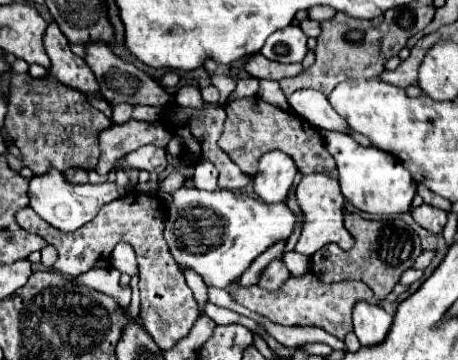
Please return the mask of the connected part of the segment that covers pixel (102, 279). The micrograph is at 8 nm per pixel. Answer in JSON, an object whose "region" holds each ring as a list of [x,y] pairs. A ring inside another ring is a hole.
{"region":[[[112,267],[112,269],[92,269],[92,271],[84,273],[84,275],[80,275],[76,281],[80,285],[88,285],[88,287],[92,287],[96,291],[102,291],[102,293],[114,297],[122,307],[128,307],[131,302],[132,292],[122,289],[118,279],[120,279],[120,273]]]}

